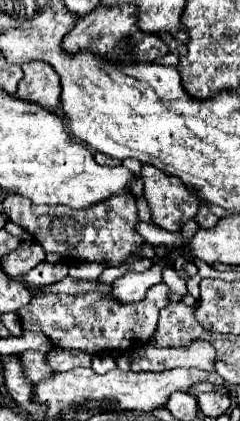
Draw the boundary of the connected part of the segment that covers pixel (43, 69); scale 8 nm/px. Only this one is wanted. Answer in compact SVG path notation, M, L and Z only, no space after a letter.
M28 61L22 65L24 77L18 83L16 97L22 101L32 101L44 109L54 109L60 103L60 77L52 65L46 61Z

